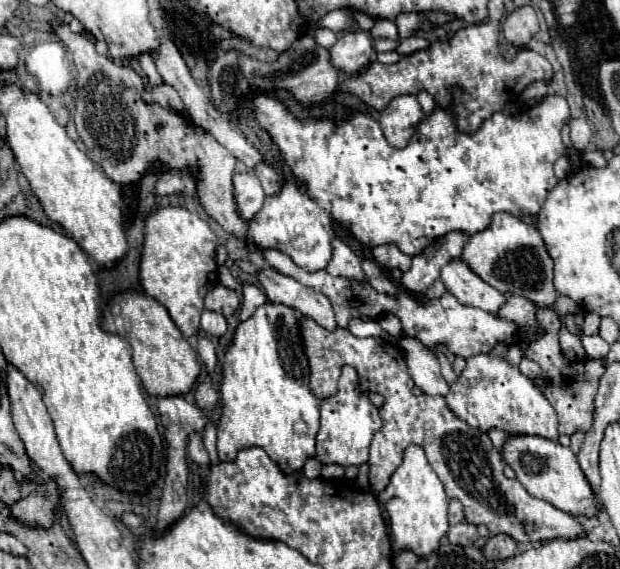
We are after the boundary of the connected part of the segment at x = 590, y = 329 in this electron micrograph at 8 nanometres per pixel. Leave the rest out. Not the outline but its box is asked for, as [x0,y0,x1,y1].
[582,312,600,336]

